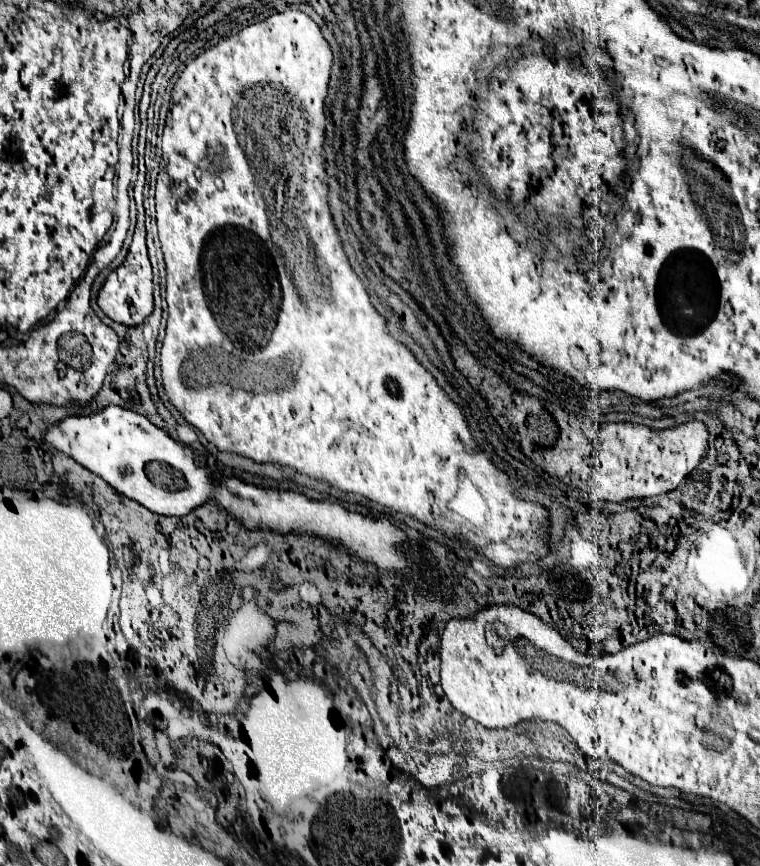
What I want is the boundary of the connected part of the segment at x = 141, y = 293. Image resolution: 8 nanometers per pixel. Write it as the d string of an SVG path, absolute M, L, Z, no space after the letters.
M154 63L149 70L143 88L141 100L138 104L141 126L138 137L138 177L133 188L133 197L137 206L136 230L134 230L134 238L128 250L126 260L108 274L100 294L98 294L98 306L102 308L102 312L112 318L114 322L126 324L126 326L138 326L142 324L154 310L152 304L152 266L148 260L148 252L146 252L146 230L145 230L145 210L143 207L143 190L146 183L146 166L145 166L145 148L146 148L146 132L147 132L147 111L150 105L151 86L158 73L160 66Z

